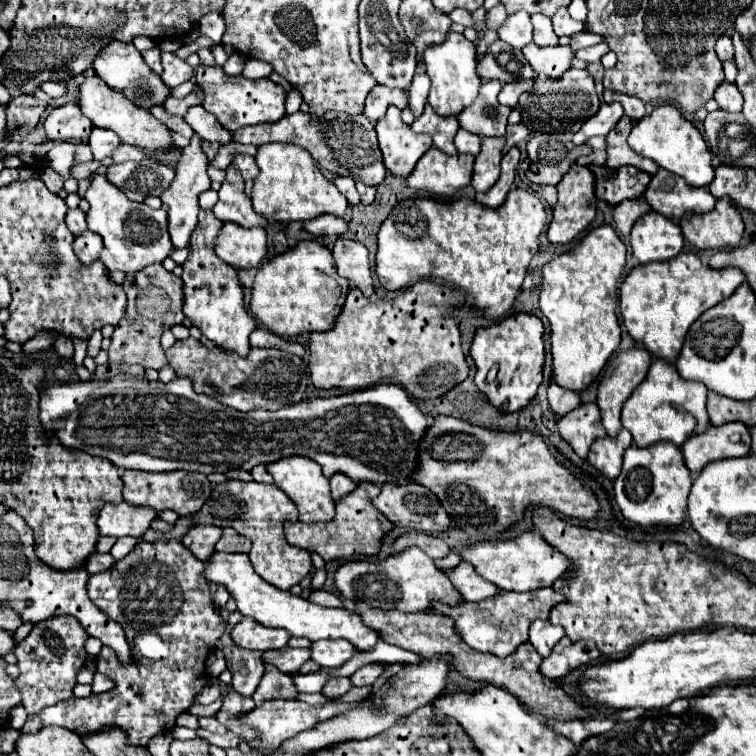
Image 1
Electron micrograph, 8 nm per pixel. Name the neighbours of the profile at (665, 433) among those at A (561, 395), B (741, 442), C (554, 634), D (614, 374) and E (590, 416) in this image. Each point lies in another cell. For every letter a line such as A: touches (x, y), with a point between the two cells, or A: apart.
A: apart
B: touches (694, 435)
C: apart
D: touches (631, 393)
E: apart

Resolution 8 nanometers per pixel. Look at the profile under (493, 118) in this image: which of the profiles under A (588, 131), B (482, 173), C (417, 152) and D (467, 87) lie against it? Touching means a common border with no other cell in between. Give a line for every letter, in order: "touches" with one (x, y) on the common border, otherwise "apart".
A: apart
B: touches (493, 136)
C: apart
D: touches (472, 101)

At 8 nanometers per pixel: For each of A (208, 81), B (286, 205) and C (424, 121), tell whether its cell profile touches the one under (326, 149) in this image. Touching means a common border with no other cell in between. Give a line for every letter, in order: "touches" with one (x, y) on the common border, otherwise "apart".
A: touches (259, 123)
B: touches (297, 145)
C: apart

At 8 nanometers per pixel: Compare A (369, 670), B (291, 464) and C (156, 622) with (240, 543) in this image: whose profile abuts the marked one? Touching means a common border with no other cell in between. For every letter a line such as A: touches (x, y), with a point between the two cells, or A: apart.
A: apart
B: apart
C: apart

